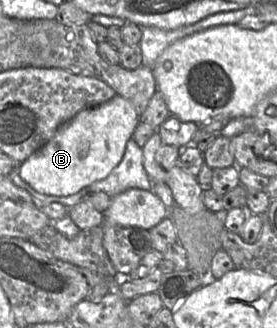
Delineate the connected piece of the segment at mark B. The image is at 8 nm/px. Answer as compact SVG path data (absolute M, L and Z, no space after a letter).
M116 94L108 102L84 109L61 124L54 136L18 167L20 177L41 194L73 195L107 177L121 162L139 122L140 116L130 101Z

